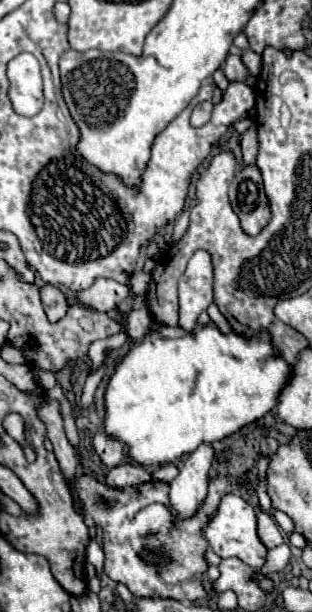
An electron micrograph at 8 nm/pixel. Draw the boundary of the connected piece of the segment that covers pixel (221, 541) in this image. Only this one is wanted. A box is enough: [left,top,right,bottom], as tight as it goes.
[206,494,268,570]

